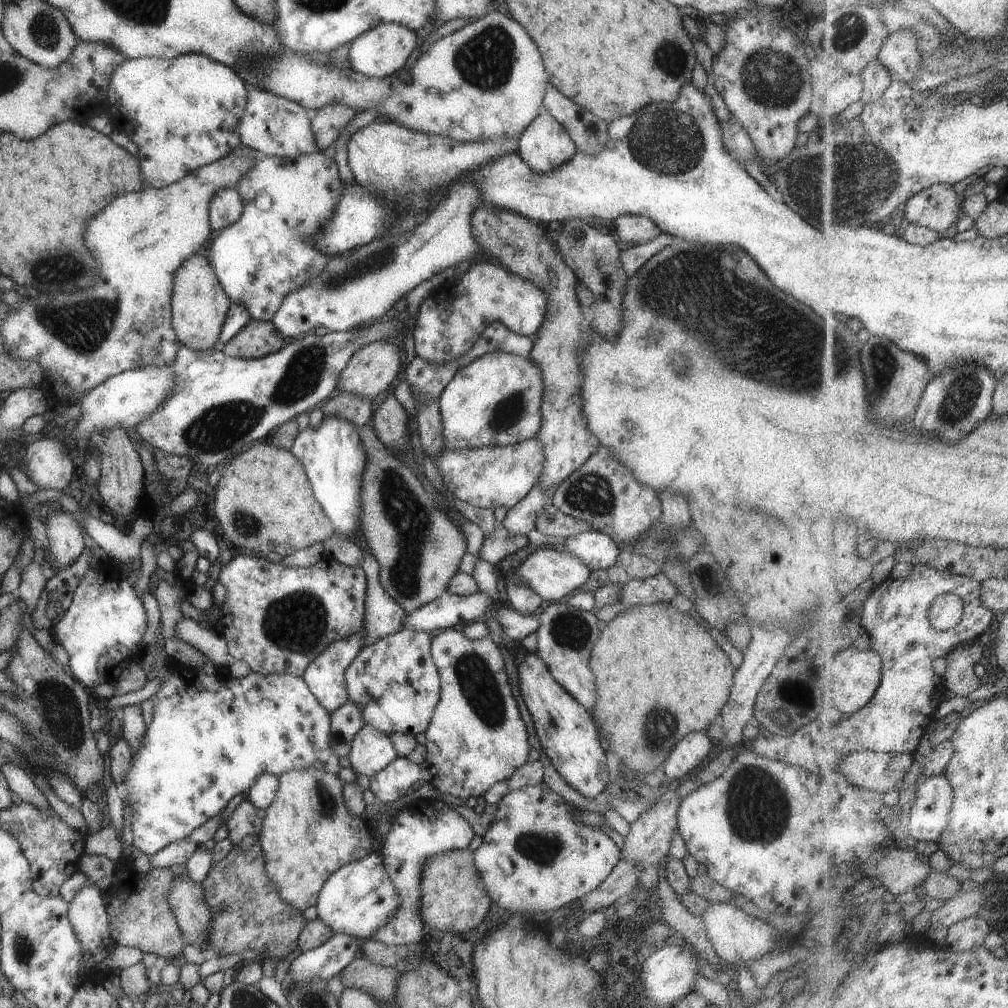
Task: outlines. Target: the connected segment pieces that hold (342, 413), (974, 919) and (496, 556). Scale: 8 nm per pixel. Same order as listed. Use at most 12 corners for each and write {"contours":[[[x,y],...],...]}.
{"contours":[[[335,391],[318,405],[357,428],[371,420],[371,401]],[[977,915],[948,929],[952,949],[969,951],[994,931]],[[496,526],[483,536],[477,558],[497,564],[528,544],[518,535]]]}

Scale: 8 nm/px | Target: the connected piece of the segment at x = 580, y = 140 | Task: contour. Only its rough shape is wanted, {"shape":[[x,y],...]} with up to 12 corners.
{"shape":[[547,85],[541,108],[577,151],[604,148],[608,123]]}

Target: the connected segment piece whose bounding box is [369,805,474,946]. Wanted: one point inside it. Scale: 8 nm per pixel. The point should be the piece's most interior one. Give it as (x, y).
(413, 836)

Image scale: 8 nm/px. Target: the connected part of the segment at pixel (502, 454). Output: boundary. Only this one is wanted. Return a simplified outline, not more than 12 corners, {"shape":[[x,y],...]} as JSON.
{"shape":[[543,447],[445,449],[445,488],[482,509],[521,500],[538,482]]}

